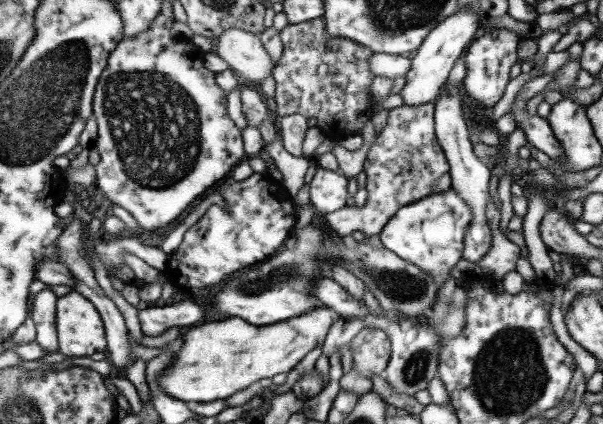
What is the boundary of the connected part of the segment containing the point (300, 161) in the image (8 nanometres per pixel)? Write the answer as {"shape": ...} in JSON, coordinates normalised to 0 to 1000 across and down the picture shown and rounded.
{"shape":[[[456,328],[453,337],[443,342],[449,380],[456,380],[456,394],[466,403],[469,441],[479,450],[479,460],[493,460],[493,450],[502,441],[502,417],[509,394],[516,389],[516,375],[509,370],[486,370],[469,351],[466,328]]]}

